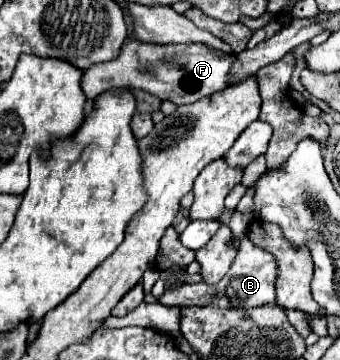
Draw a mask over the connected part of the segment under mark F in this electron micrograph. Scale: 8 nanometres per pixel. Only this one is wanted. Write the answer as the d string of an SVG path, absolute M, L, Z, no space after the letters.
M130 39L122 45L116 59L92 65L84 71L82 89L88 99L94 99L108 89L144 89L162 101L184 105L226 89L230 85L234 61L234 53L218 53L218 49L206 49L206 45L146 45Z

